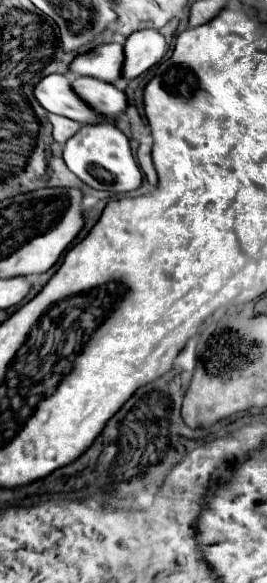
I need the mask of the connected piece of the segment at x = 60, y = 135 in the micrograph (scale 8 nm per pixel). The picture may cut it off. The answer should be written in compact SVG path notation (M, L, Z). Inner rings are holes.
M50 115L50 123L54 127L52 135L58 143L66 143L82 125L72 121L72 119L66 119L66 117L60 117L60 115Z

